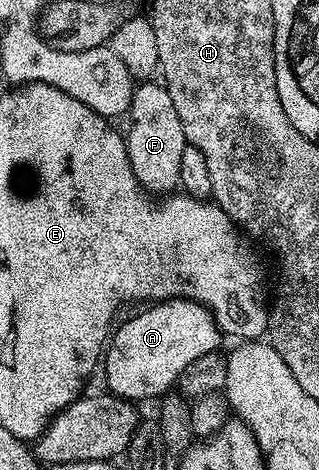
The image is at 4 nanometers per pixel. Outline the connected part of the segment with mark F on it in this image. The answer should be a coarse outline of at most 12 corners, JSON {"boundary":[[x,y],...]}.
{"boundary":[[166,87],[132,91],[129,166],[144,190],[179,188],[189,147]]}

